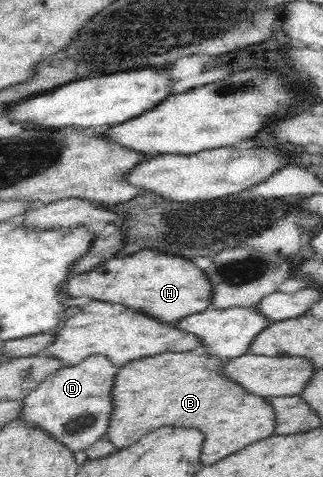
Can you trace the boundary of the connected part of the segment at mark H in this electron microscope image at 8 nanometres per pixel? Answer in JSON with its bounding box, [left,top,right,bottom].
[63,249,213,323]

